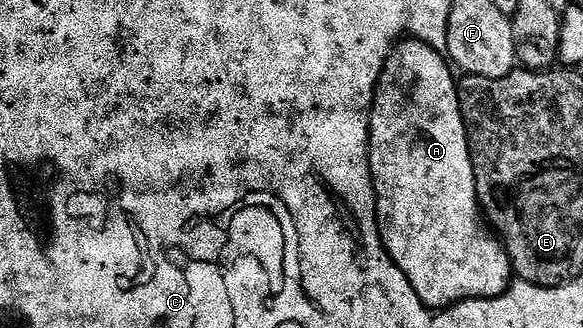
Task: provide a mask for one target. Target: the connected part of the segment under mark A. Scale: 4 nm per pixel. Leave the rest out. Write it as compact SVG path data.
M404 38L392 47L383 66L379 84L375 87L375 99L371 102L369 154L371 178L375 181L375 214L379 221L379 238L383 241L383 248L387 250L388 257L395 262L397 269L401 269L401 273L405 273L409 285L413 285L419 300L432 309L446 309L455 306L456 303L464 303L467 299L496 299L498 295L505 294L513 282L507 252L481 218L479 198L474 185L473 161L470 159L469 141L466 139L466 125L462 120L461 105L458 101L457 79L456 76L451 76L451 71L453 72L452 64L445 58L444 52L433 49L420 39Z

